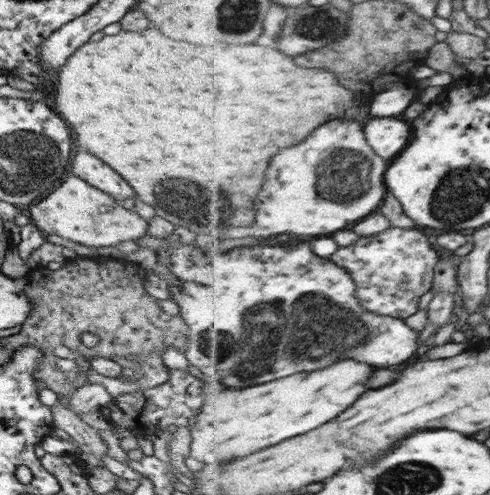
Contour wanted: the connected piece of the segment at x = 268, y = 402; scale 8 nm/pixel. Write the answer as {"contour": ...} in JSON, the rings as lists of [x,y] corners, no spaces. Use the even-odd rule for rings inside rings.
{"contour":[[[348,358],[320,372],[302,372],[250,388],[208,395],[197,420],[187,431],[192,438],[189,460],[198,466],[234,462],[288,438],[312,432],[354,406],[368,392],[374,370],[376,366]]]}

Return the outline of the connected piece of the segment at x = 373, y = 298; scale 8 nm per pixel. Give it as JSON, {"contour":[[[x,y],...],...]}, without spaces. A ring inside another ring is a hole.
{"contour":[[[394,226],[386,232],[376,234],[376,236],[362,237],[356,244],[339,247],[331,258],[340,266],[346,267],[346,270],[349,270],[350,274],[353,275],[353,279],[358,285],[357,297],[366,310],[404,320],[414,316],[420,310],[422,296],[435,288],[437,266],[442,260],[440,252],[432,247],[430,238],[424,232]]]}

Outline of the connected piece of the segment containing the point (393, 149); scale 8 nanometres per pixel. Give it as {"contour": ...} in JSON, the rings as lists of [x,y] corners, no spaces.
{"contour":[[[397,117],[370,119],[365,131],[374,150],[385,159],[396,158],[396,154],[400,155],[412,140],[410,121],[402,121]]]}

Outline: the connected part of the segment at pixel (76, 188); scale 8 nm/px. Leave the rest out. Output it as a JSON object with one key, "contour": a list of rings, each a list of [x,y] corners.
{"contour":[[[74,174],[65,175],[64,182],[56,190],[37,204],[30,205],[30,214],[30,222],[44,235],[56,235],[96,248],[138,241],[148,232],[147,221],[135,209],[124,209],[115,198]]]}

